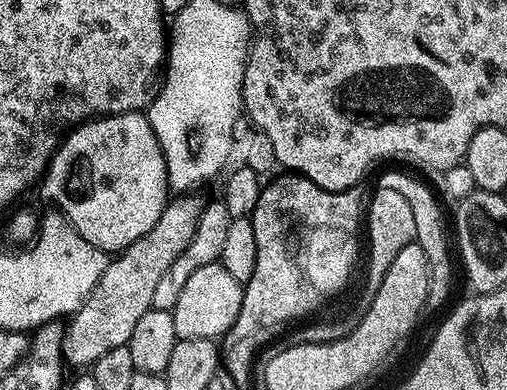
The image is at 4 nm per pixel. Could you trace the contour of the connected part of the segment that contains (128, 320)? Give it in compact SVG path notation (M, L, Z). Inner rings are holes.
M192 194L180 195L184 196L178 197L177 200L176 197L169 199L158 222L154 222L152 229L142 234L138 242L126 246L123 252L109 259L102 278L98 278L94 290L90 290L83 304L76 309L72 318L74 320L71 323L68 322L66 326L66 356L71 363L73 360L76 364L91 366L98 358L102 358L102 354L106 354L106 350L125 347L130 334L134 334L134 325L137 324L138 318L142 318L142 314L146 314L153 307L154 290L158 287L162 274L166 274L166 270L170 270L171 264L174 263L174 258L178 258L178 254L182 254L182 250L190 246L190 238L194 238L194 230L200 221L201 205L196 205L195 198L188 196Z

